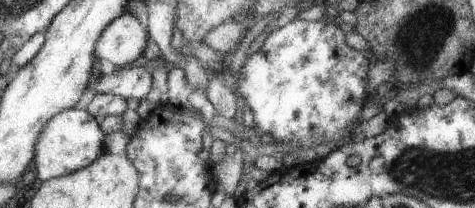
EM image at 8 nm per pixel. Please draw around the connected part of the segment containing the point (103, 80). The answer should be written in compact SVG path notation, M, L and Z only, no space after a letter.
M147 66L117 68L111 75L102 75L95 82L95 91L112 93L129 99L143 99L151 89L152 77Z

